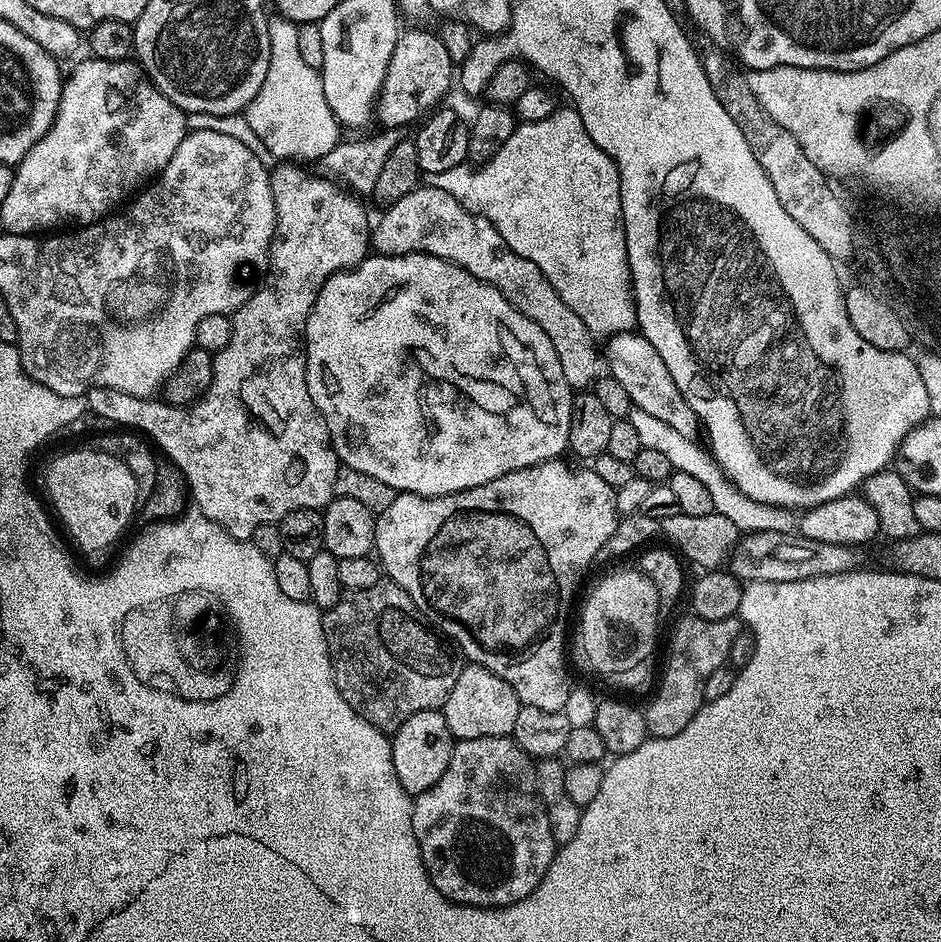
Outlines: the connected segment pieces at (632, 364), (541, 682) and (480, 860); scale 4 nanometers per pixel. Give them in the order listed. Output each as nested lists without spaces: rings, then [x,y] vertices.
[[[635,331],[620,332],[619,335],[611,337],[607,344],[607,371],[618,382],[622,382],[626,394],[630,394],[633,405],[646,410],[646,414],[651,414],[654,418],[666,422],[666,426],[678,430],[678,434],[696,440],[702,432],[700,419],[694,414],[690,402],[686,402],[686,398],[682,398],[682,390],[678,390],[678,386],[674,386],[674,378],[670,378],[670,370],[666,370],[666,362],[662,362],[662,358],[658,358],[658,350],[654,350],[654,346],[650,346],[648,339]]]
[[[564,458],[547,460],[529,468],[514,470],[502,478],[494,478],[494,482],[486,482],[482,486],[474,486],[470,490],[445,496],[420,496],[416,492],[399,493],[394,502],[390,502],[390,506],[386,506],[386,510],[376,516],[374,545],[378,563],[386,573],[387,579],[400,584],[402,590],[410,594],[414,606],[418,606],[424,617],[436,625],[471,663],[481,664],[486,670],[498,674],[498,678],[502,678],[512,687],[521,705],[551,712],[563,712],[570,687],[568,672],[564,669],[564,631],[568,628],[568,607],[572,604],[576,583],[579,582],[580,575],[594,564],[598,550],[606,546],[606,538],[614,534],[618,523],[614,489],[606,486],[606,482],[602,482],[602,478],[598,478],[598,474],[594,474],[591,467],[571,468],[566,461]]]
[[[511,736],[456,740],[450,754],[450,766],[446,766],[446,774],[442,774],[442,778],[438,778],[438,782],[434,782],[434,786],[430,786],[430,790],[420,792],[413,799],[412,821],[414,822],[414,834],[418,838],[418,846],[422,854],[422,862],[428,871],[430,882],[434,882],[434,886],[453,904],[469,904],[475,908],[501,908],[507,904],[518,902],[539,886],[550,862],[556,857],[558,845],[556,839],[552,837],[550,818],[536,792],[536,769],[533,757],[522,751]]]

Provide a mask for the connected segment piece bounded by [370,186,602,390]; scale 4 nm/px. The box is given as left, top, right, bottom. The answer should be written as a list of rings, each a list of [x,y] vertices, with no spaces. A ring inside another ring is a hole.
[[[431,186],[415,188],[406,198],[398,198],[398,202],[387,205],[381,212],[384,213],[380,221],[377,224],[375,221],[370,232],[371,247],[379,255],[425,252],[462,266],[462,270],[474,274],[474,278],[494,286],[518,311],[526,314],[526,318],[538,322],[538,326],[546,330],[546,338],[554,342],[558,362],[562,362],[562,374],[566,374],[566,382],[572,389],[588,390],[595,385],[602,372],[602,356],[596,353],[597,341],[586,322],[558,298],[558,290],[550,286],[546,274],[542,274],[530,258],[522,258],[522,254],[514,254],[514,250],[506,246],[506,238],[494,230],[489,220],[466,210],[462,202],[450,198],[446,190]]]

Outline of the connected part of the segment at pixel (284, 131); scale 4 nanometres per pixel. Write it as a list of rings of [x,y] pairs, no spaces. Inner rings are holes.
[[[276,14],[268,21],[268,33],[270,34],[270,66],[266,70],[266,78],[262,81],[262,87],[258,94],[248,103],[242,113],[242,119],[248,123],[248,128],[260,139],[260,144],[275,159],[280,162],[318,162],[342,139],[342,126],[337,122],[336,116],[330,110],[326,102],[326,94],[322,90],[322,78],[320,69],[310,66],[302,58],[298,50],[299,24],[292,20],[285,20],[283,16]]]

